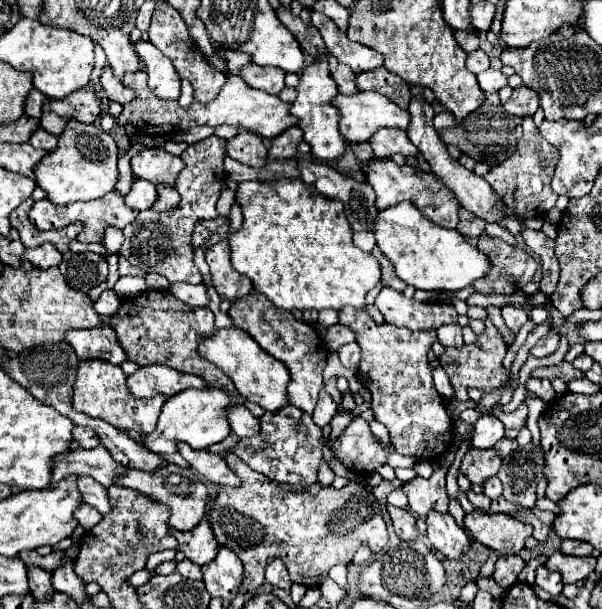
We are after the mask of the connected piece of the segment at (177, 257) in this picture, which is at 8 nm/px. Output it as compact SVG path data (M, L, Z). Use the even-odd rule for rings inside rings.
M210 136L202 142L192 144L188 150L182 152L182 160L186 166L176 178L176 190L182 194L180 210L176 212L164 212L162 216L154 216L154 212L140 212L138 218L124 228L124 244L120 248L120 254L128 258L132 266L138 266L144 272L156 272L168 278L170 284L176 282L190 282L200 284L202 276L198 268L192 262L192 228L198 220L204 218L216 218L216 202L220 198L222 190L222 178L224 178L224 146L226 140L220 136Z

